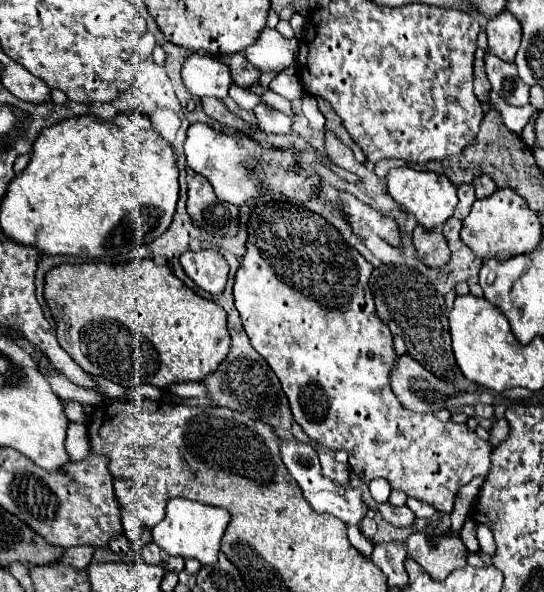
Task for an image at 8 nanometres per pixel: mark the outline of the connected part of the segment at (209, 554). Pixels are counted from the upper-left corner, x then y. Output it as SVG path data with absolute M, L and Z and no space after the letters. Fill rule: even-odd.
M172 497L166 503L166 517L152 529L152 541L160 545L168 555L194 557L202 565L212 565L220 553L220 539L230 523L230 513L222 507L204 505L184 497Z

